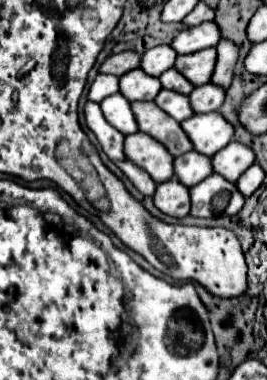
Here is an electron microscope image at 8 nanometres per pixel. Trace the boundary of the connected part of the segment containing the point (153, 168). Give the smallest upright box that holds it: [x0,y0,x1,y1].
[125,131,175,183]

